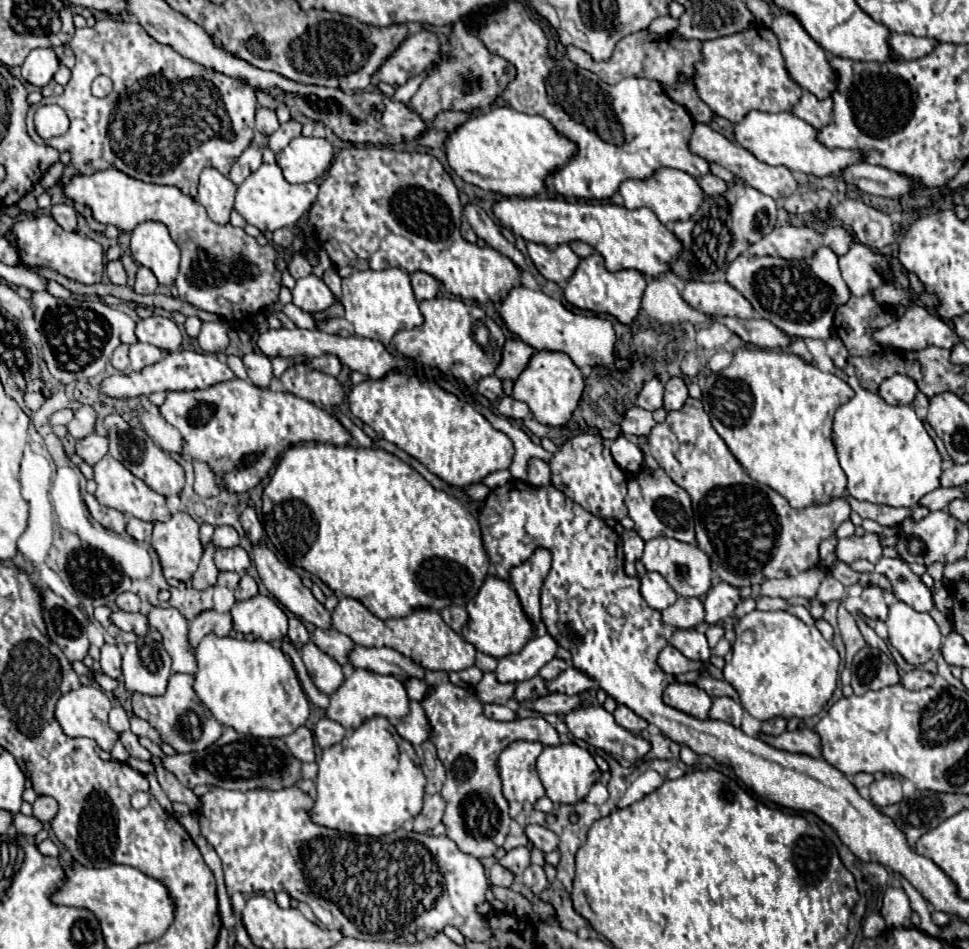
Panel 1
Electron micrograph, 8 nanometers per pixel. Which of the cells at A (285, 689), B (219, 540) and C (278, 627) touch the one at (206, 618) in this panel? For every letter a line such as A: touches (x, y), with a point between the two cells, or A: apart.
A: touches (207, 635)
B: apart
C: touches (231, 620)

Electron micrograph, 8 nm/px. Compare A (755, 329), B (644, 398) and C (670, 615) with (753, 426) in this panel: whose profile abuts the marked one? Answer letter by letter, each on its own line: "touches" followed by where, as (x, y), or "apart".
A: touches (764, 348)
B: apart
C: apart

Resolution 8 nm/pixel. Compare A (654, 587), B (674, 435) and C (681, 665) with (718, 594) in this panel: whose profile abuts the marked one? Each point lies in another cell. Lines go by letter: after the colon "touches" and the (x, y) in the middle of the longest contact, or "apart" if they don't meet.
A: apart
B: touches (730, 584)
C: apart

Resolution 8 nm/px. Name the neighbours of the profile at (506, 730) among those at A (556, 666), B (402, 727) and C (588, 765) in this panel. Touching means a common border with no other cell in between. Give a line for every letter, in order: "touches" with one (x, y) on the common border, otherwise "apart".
A: apart
B: touches (425, 718)
C: touches (551, 745)

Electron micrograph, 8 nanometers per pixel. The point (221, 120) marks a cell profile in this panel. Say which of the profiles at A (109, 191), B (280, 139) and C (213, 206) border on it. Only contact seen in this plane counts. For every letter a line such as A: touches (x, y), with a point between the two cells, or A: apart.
A: touches (138, 179)
B: apart
C: touches (200, 174)

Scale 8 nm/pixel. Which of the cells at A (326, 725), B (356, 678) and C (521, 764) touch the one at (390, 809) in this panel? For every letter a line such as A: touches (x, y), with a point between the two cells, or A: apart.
A: touches (335, 743)
B: touches (371, 717)
C: apart

